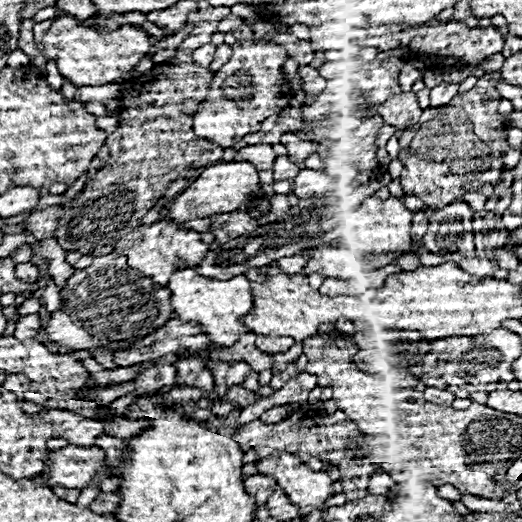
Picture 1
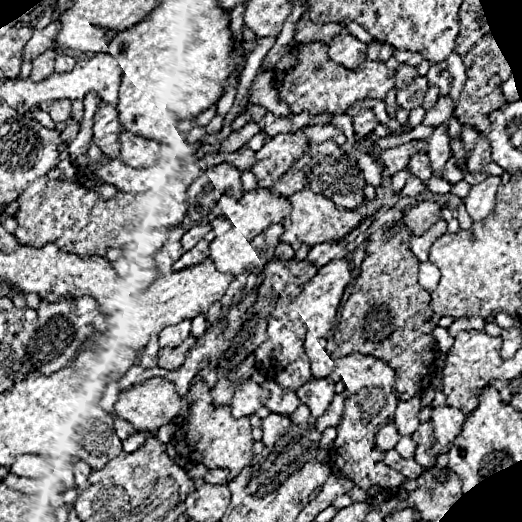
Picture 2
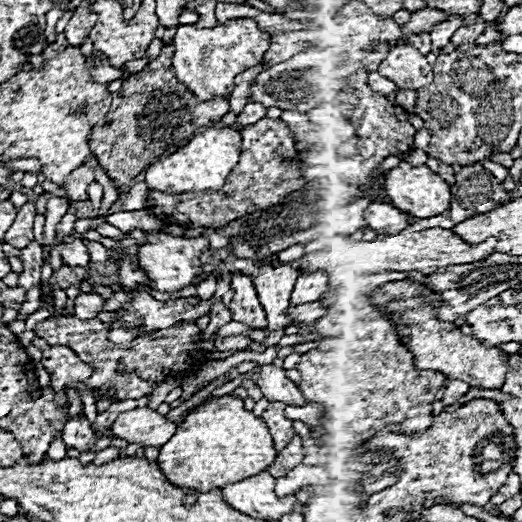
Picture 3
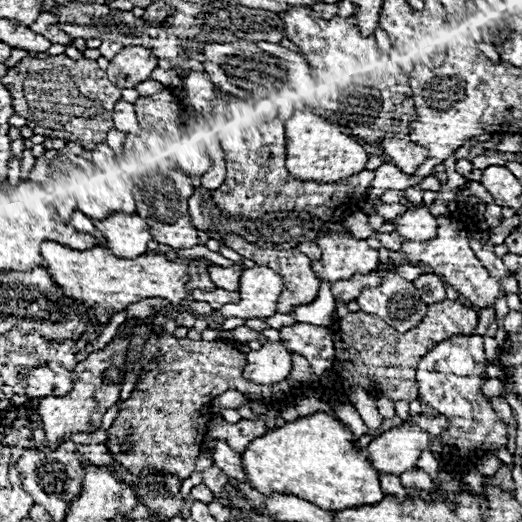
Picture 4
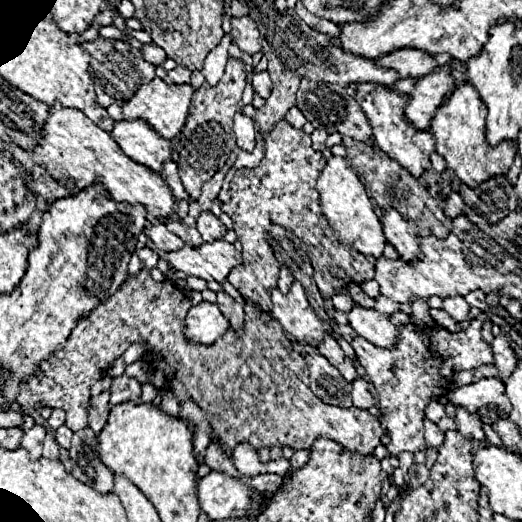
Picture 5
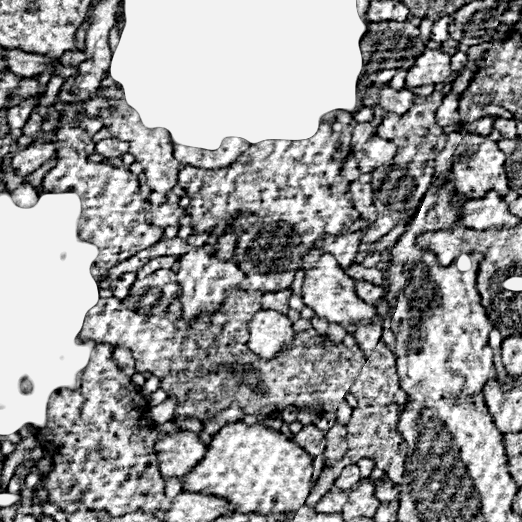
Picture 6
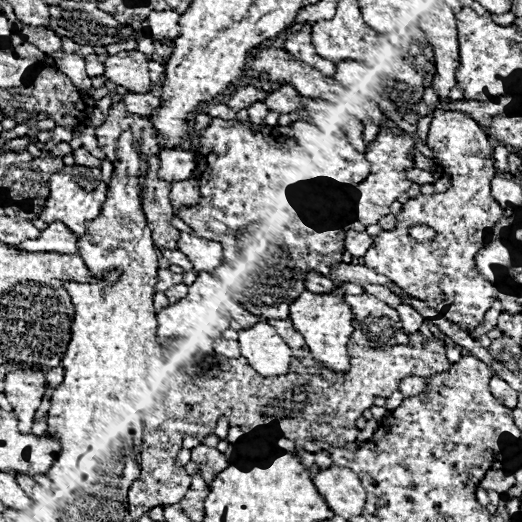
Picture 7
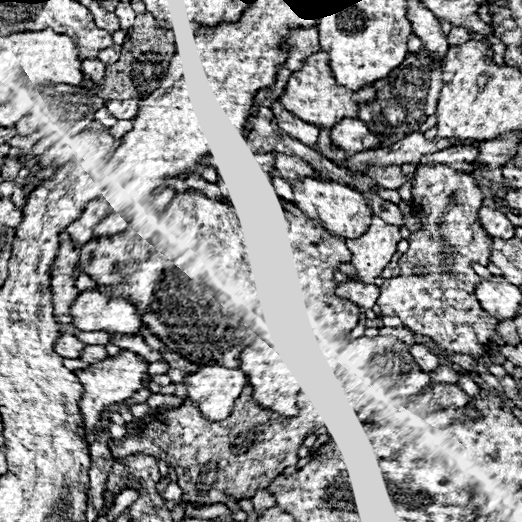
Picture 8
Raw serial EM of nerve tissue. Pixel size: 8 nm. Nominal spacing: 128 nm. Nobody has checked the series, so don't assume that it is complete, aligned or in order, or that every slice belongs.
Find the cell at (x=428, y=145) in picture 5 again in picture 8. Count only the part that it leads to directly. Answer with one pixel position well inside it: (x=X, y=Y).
(x=353, y=135)

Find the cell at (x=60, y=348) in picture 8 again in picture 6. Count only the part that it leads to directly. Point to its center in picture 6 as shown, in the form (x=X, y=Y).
(x=359, y=274)

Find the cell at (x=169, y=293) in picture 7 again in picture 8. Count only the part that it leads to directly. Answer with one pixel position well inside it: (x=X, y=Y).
(x=93, y=353)

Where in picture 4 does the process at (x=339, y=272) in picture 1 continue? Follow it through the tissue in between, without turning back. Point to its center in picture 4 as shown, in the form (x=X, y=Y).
(x=126, y=236)

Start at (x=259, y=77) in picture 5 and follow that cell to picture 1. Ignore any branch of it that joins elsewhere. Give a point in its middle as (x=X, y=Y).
(x=297, y=150)

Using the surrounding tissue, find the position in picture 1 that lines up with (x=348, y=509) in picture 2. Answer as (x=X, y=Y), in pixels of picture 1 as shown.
(x=295, y=50)

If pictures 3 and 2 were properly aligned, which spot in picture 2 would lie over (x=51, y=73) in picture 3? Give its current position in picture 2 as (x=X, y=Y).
(x=512, y=296)

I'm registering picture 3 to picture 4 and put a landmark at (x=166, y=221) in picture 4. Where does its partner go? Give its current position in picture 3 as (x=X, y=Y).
(x=362, y=200)

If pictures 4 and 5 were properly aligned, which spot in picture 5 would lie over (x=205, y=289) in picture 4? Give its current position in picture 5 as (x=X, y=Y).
(x=187, y=237)

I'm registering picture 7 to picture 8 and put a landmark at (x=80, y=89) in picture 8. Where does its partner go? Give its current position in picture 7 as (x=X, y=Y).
(x=115, y=6)

